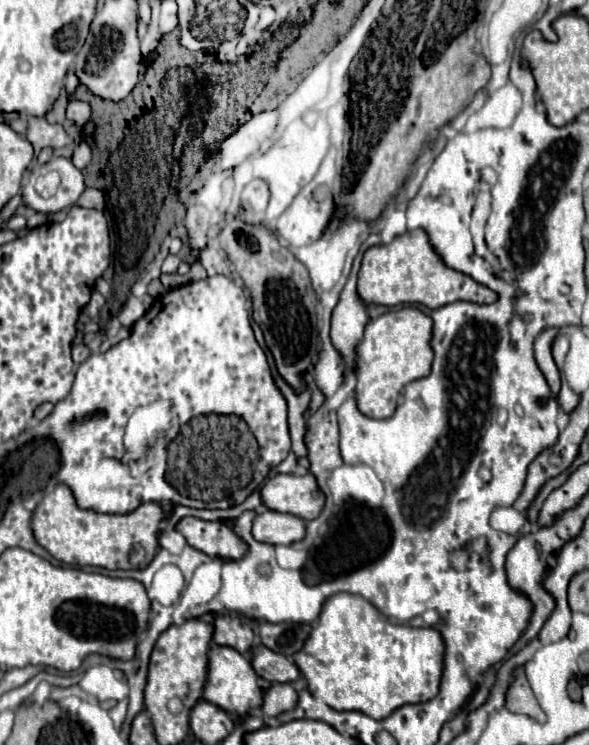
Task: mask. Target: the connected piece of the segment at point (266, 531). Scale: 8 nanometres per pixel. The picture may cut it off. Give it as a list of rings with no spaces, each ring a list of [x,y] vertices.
[[[265,510],[253,520],[253,538],[267,544],[293,544],[305,536],[305,522],[293,514]]]

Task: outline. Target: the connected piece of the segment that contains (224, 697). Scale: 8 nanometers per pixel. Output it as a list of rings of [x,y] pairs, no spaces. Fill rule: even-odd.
[[[211,646],[207,652],[207,682],[203,688],[203,698],[211,700],[211,704],[223,708],[225,712],[235,710],[237,714],[245,714],[249,708],[259,708],[263,702],[263,690],[257,686],[257,674],[251,668],[247,656],[229,646]]]

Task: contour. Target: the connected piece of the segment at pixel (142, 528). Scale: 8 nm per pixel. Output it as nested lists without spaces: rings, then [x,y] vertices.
[[[57,484],[37,504],[31,520],[31,532],[35,542],[43,546],[53,558],[73,566],[99,566],[107,570],[145,568],[157,552],[159,522],[163,520],[163,508],[153,502],[145,502],[127,514],[99,514],[93,510],[81,510],[75,504],[71,490],[65,484]]]

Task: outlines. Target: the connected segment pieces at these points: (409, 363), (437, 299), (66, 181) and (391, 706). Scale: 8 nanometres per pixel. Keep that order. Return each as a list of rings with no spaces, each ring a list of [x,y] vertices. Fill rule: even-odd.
[[[413,306],[387,312],[367,324],[365,336],[355,348],[357,352],[355,400],[357,400],[357,408],[365,416],[389,418],[395,412],[397,398],[403,386],[417,378],[427,376],[427,372],[431,370],[431,360],[433,360],[433,352],[429,346],[431,326],[433,326],[433,320]]]
[[[411,230],[397,236],[391,244],[371,246],[361,262],[357,292],[365,304],[423,304],[427,308],[439,308],[457,300],[467,300],[475,304],[491,304],[497,294],[487,286],[477,284],[467,274],[451,270],[431,248],[427,234],[423,230]]]
[[[53,158],[47,166],[43,166],[39,170],[33,170],[33,172],[29,172],[25,176],[23,186],[21,186],[21,196],[23,196],[23,204],[33,208],[35,212],[51,214],[51,212],[59,212],[63,208],[73,206],[83,190],[85,190],[85,184],[83,184],[81,170],[77,170],[71,164],[71,160],[67,160],[67,158]],[[49,170],[59,172],[61,184],[59,184],[57,192],[51,198],[43,198],[35,190],[35,180],[37,180],[37,174],[41,176],[41,174],[45,174]]]
[[[333,594],[323,602],[319,622],[313,626],[303,648],[295,652],[291,660],[305,678],[309,692],[333,710],[357,710],[375,720],[383,720],[393,710],[405,704],[427,702],[439,692],[443,650],[445,646],[437,630],[391,624],[365,598],[353,594]]]

